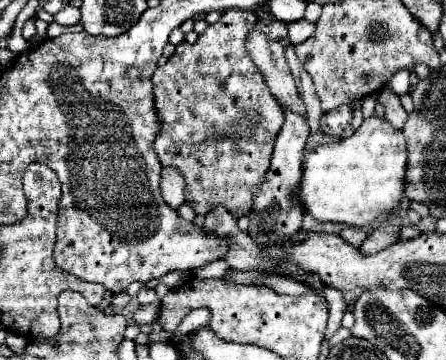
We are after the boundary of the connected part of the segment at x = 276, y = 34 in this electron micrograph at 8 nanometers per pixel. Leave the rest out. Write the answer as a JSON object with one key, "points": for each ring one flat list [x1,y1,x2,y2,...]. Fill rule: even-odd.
{"points":[[257,20,257,24,253,24,253,32,249,32,249,40,245,42,245,48,251,56,251,60,257,64,257,68,265,76,265,82,267,82,271,94,279,100,279,104,283,108,291,108,299,114,305,114,305,104,295,90,293,76,291,76,289,64,285,60,285,44,289,44,289,34,287,34,287,24,283,20]]}

